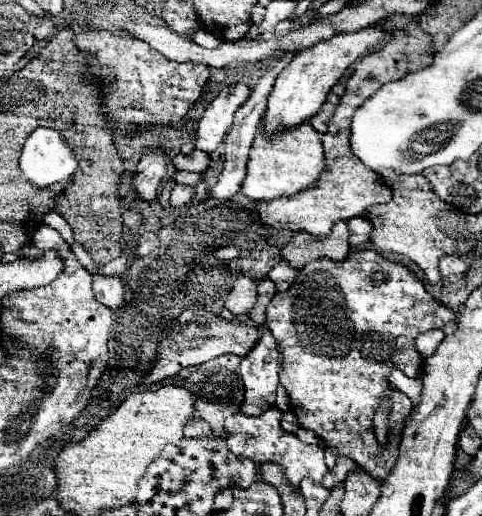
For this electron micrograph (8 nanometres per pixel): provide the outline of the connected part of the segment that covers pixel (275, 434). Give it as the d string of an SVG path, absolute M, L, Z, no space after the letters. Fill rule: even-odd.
M272 405L268 411L264 411L258 417L246 417L241 412L232 415L226 419L224 427L230 431L228 437L228 447L234 455L248 455L252 457L252 461L256 465L262 463L278 463L286 469L286 475L290 479L290 483L298 489L300 479L310 477L314 483L320 483L324 473L326 473L326 463L324 463L324 451L318 445L306 445L300 439L296 439L294 435L282 431L280 421L282 418L282 411Z

